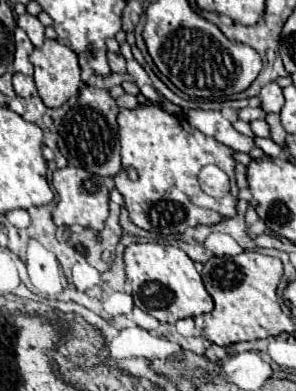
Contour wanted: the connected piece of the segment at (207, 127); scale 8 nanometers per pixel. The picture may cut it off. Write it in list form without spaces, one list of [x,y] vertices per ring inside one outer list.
[[[189,109],[187,111],[187,121],[199,129],[205,135],[215,137],[217,141],[221,141],[223,145],[229,145],[235,151],[243,151],[249,153],[255,143],[253,139],[241,135],[239,131],[233,129],[233,125],[219,113],[219,111],[203,111],[203,109]]]

